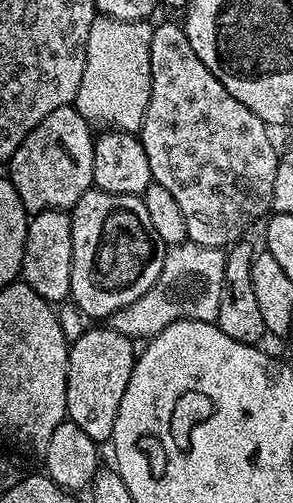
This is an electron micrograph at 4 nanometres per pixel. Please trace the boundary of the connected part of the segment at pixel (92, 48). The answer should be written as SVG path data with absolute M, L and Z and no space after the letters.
M98 17L90 25L86 45L86 65L82 69L82 85L74 106L89 124L108 123L109 128L129 133L139 132L150 101L150 37L153 24L138 19Z

